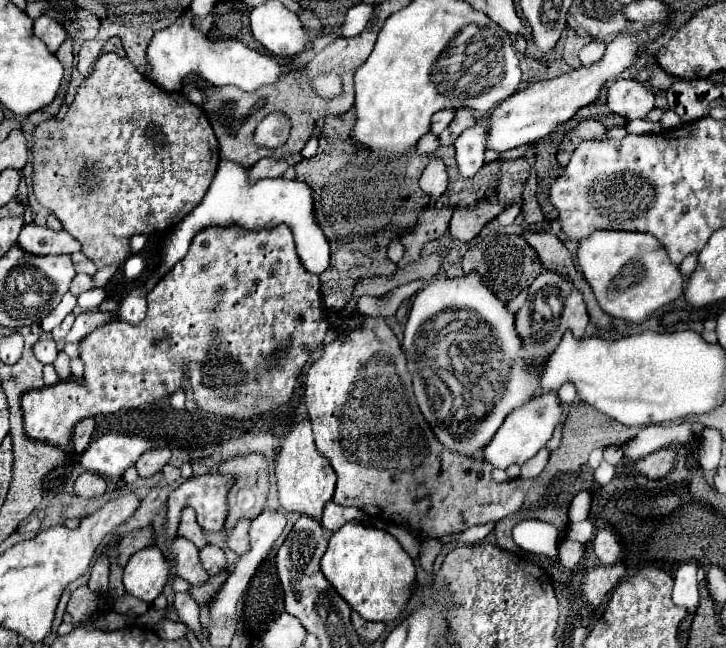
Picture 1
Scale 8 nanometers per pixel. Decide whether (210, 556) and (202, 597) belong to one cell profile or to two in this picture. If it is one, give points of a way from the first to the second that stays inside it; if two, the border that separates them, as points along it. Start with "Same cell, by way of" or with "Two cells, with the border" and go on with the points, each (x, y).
Two cells, with the border (210, 576), (216, 575), (217, 573), (224, 571), (228, 567)

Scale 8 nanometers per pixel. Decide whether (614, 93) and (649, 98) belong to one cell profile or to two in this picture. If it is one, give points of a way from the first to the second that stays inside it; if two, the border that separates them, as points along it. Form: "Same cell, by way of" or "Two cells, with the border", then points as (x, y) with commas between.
Same cell, by way of (627, 105)

